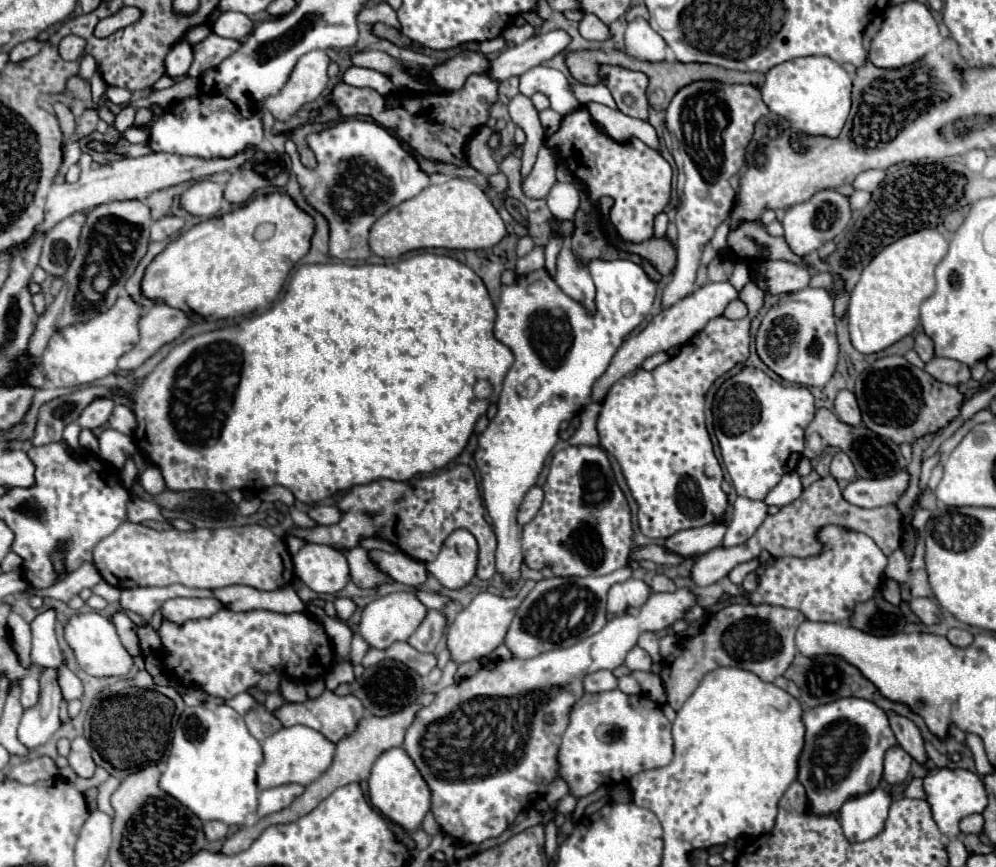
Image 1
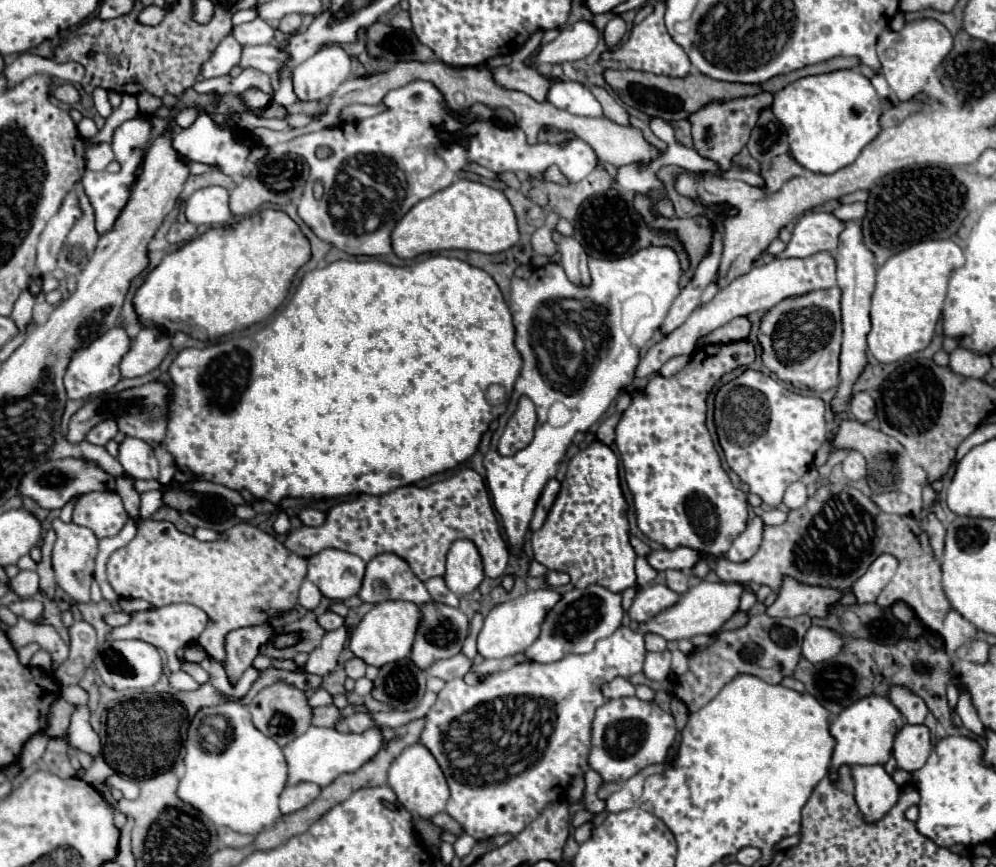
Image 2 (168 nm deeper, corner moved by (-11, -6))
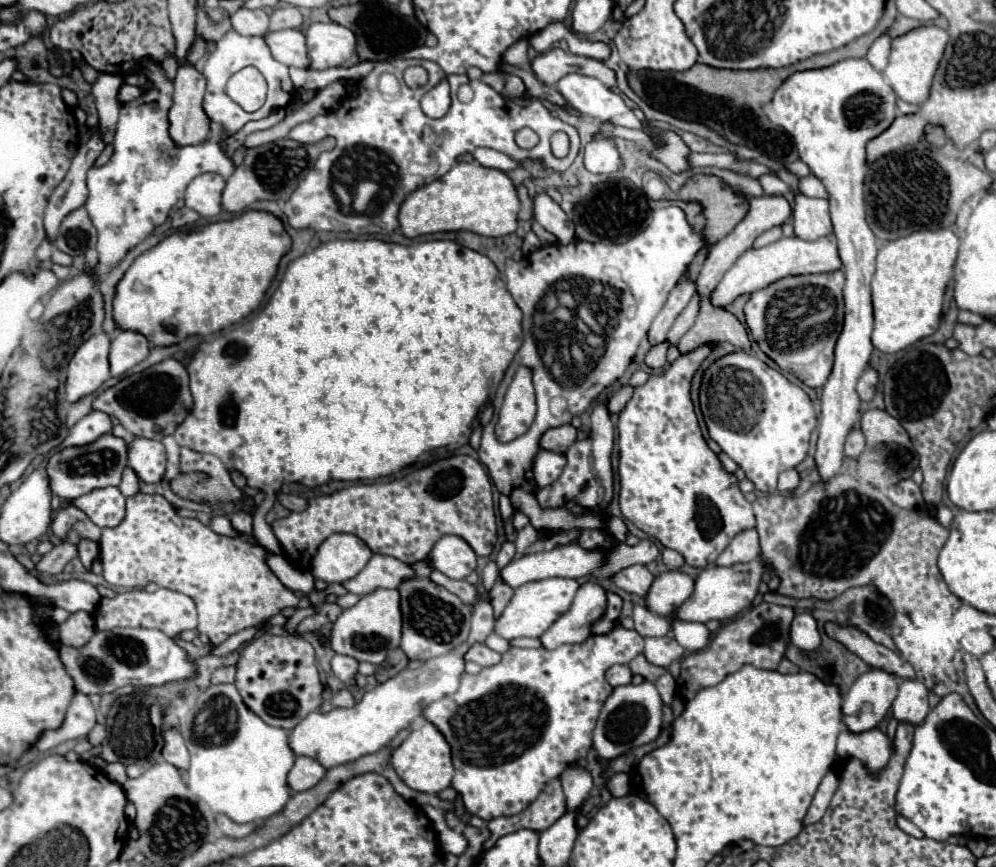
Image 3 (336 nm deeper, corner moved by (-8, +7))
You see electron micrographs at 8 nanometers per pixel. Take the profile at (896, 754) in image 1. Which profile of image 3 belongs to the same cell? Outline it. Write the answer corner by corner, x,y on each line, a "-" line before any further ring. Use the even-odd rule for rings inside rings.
902,680
898,696
892,704
892,716
898,722
916,726
924,722
924,716
928,716
928,712
928,688
918,680

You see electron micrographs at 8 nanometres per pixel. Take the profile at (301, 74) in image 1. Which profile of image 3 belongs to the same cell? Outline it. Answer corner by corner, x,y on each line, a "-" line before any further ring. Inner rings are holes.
312,24
306,30
308,44
308,60
312,70
328,70
334,66
342,66
356,48
354,34
336,24

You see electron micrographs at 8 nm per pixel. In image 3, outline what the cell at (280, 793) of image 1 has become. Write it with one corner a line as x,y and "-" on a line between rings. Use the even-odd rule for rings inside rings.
298,756
292,770
288,772
288,786
292,792
304,792
316,786
324,778
326,770
312,758

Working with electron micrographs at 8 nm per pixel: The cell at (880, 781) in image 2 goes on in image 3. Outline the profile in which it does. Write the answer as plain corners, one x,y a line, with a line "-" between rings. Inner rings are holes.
878,728
862,732
862,734
852,734
848,730
840,732
836,752
858,758
864,764
864,768
868,768
870,774
880,772
880,768
888,764
892,754
888,746
888,738

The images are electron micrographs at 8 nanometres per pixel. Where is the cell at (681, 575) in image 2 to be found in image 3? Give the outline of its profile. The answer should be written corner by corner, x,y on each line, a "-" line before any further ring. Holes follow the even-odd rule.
664,550
662,552
662,560
670,570
680,570
684,566
684,558
674,550

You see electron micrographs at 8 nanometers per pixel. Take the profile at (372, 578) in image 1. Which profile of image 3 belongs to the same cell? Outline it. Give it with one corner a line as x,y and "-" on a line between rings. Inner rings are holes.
374,554
358,576
344,582
344,588
352,594
364,596
376,588
398,588
404,580
410,580
410,578
416,578
416,572
412,566
392,556

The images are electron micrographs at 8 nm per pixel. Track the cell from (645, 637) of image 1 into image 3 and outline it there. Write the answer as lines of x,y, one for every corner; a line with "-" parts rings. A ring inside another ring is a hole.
634,606
634,628
640,636
666,636
670,630
670,622
662,616
656,616
654,612
646,610
644,606

